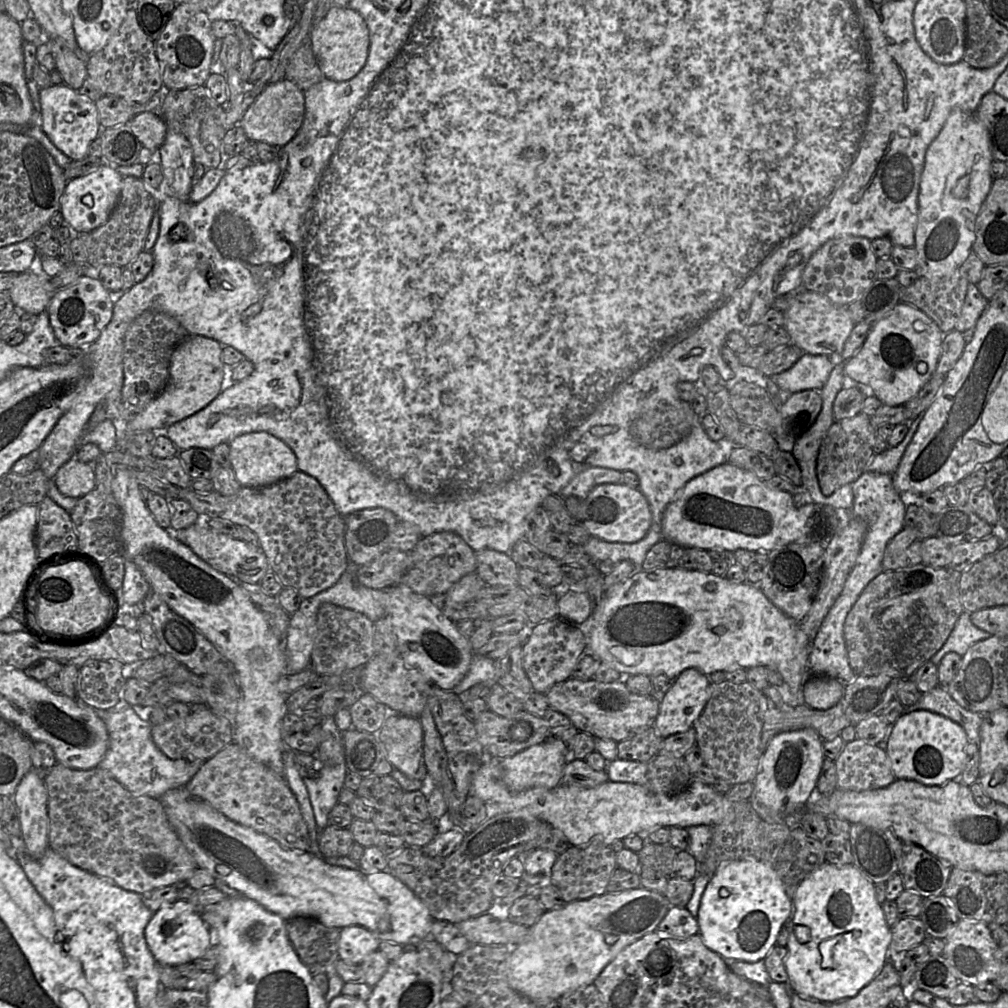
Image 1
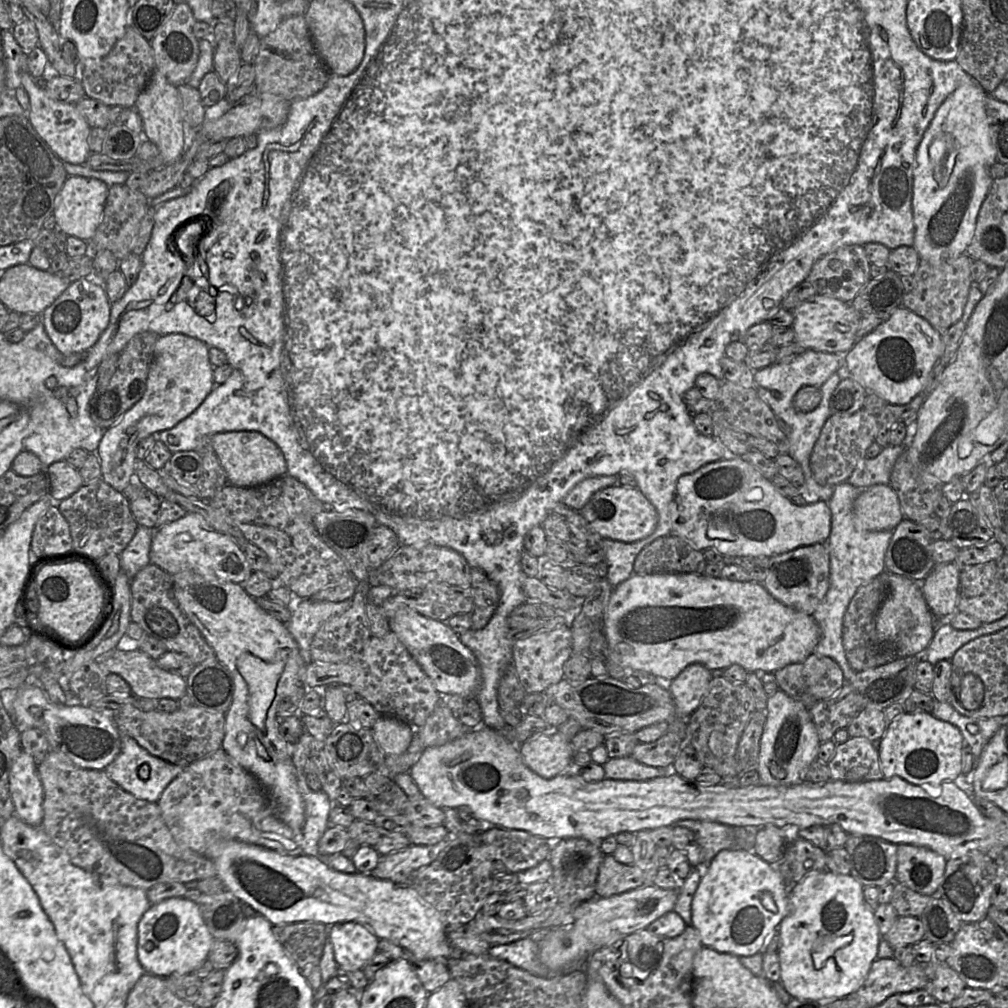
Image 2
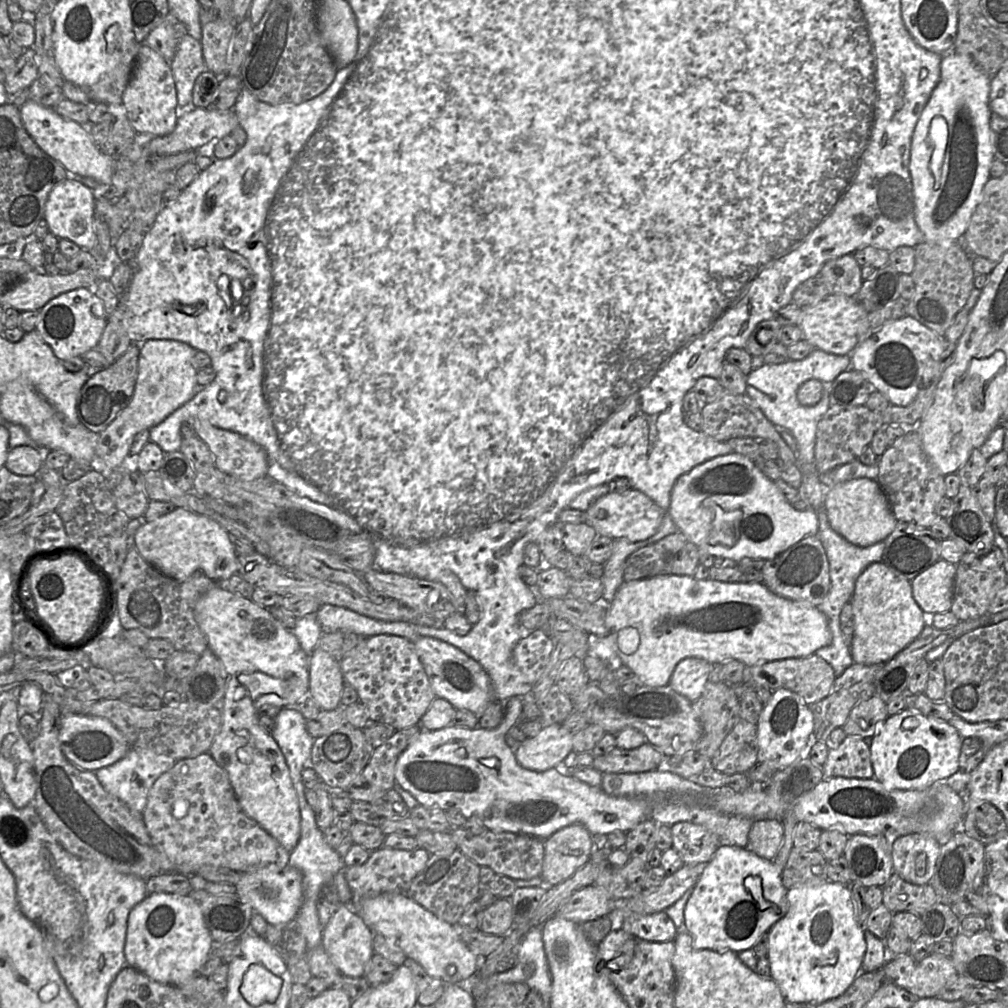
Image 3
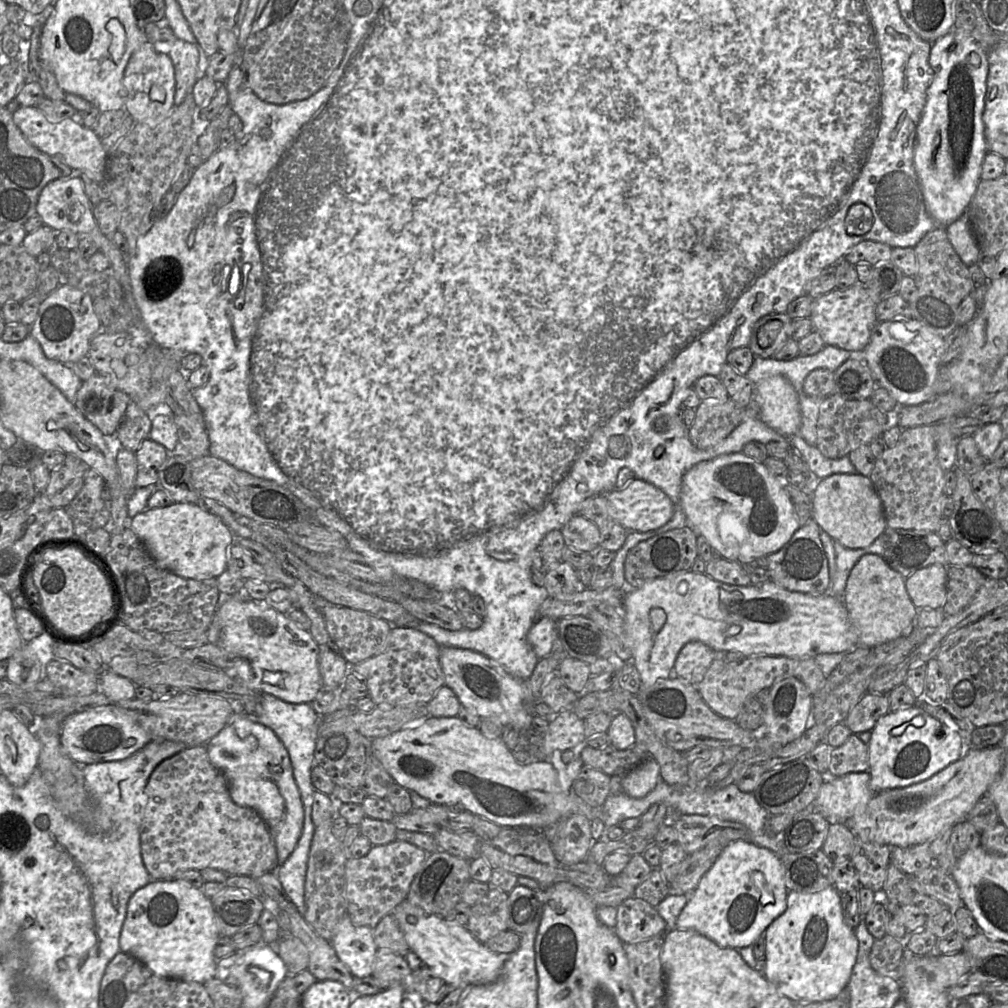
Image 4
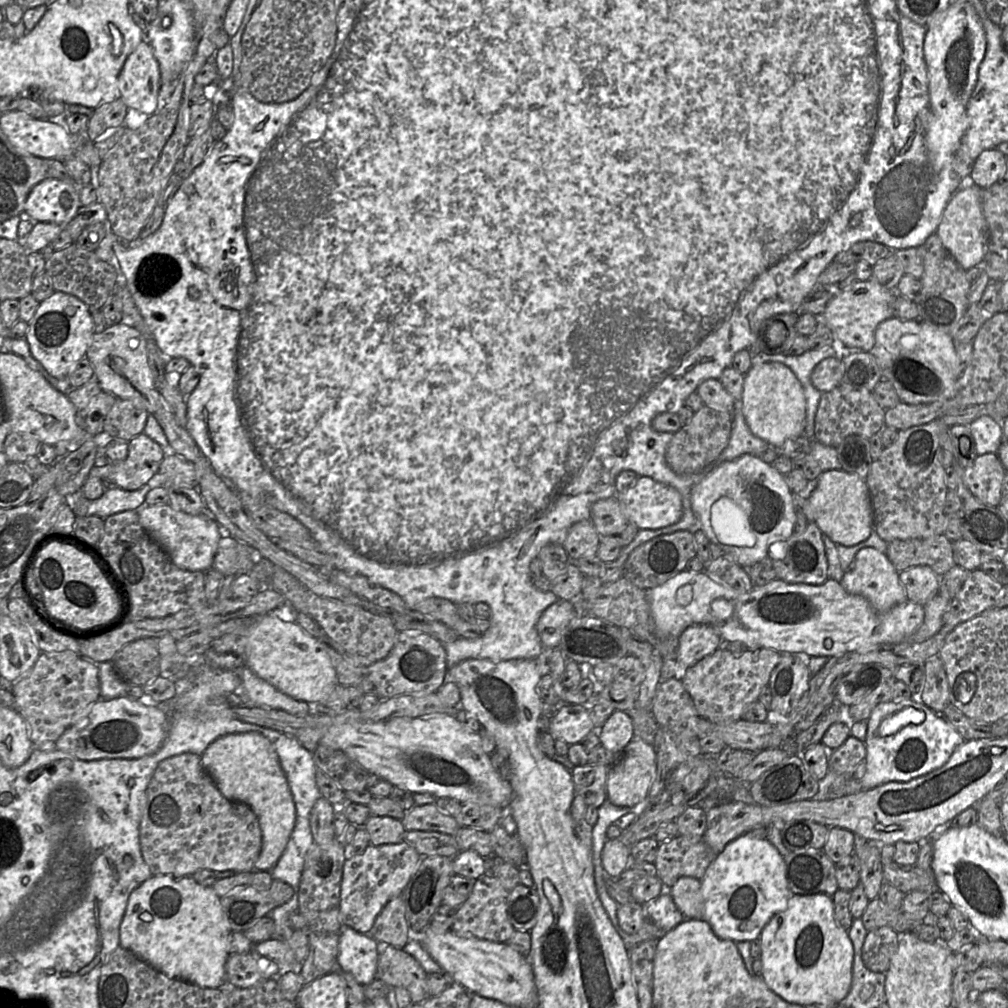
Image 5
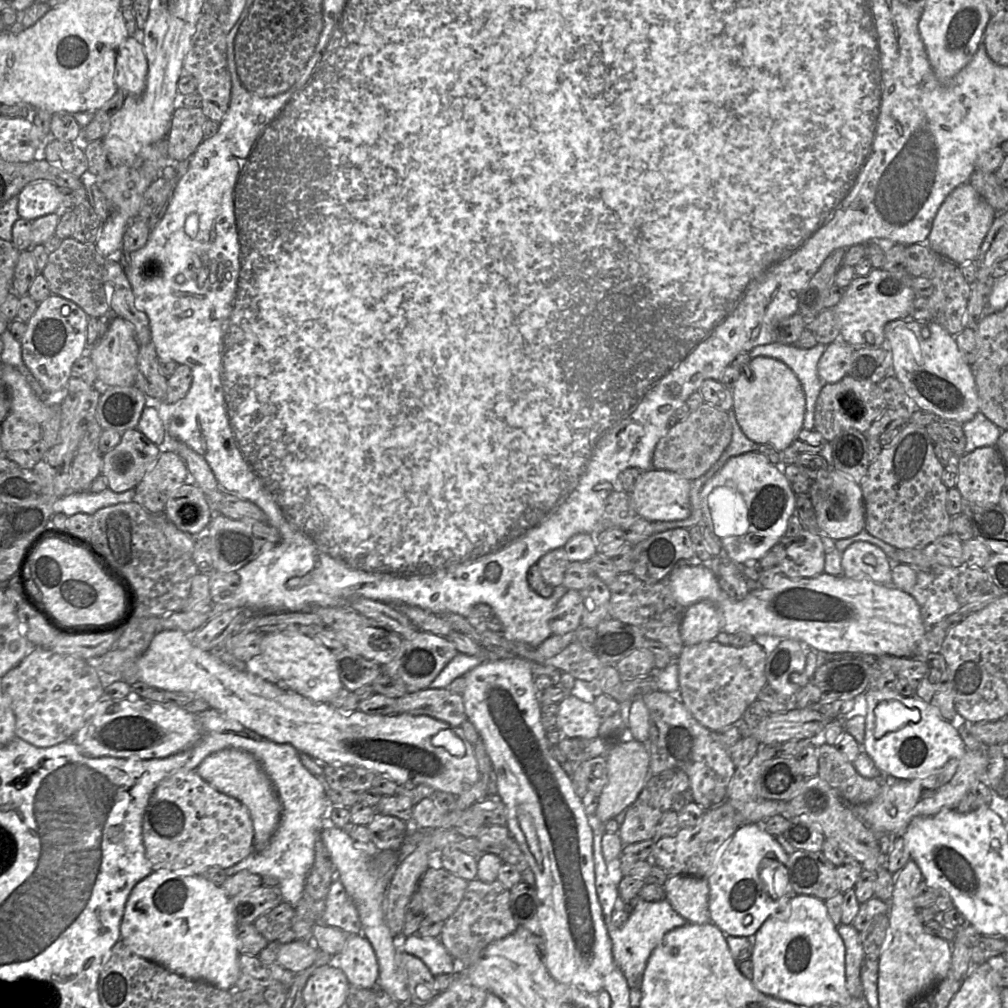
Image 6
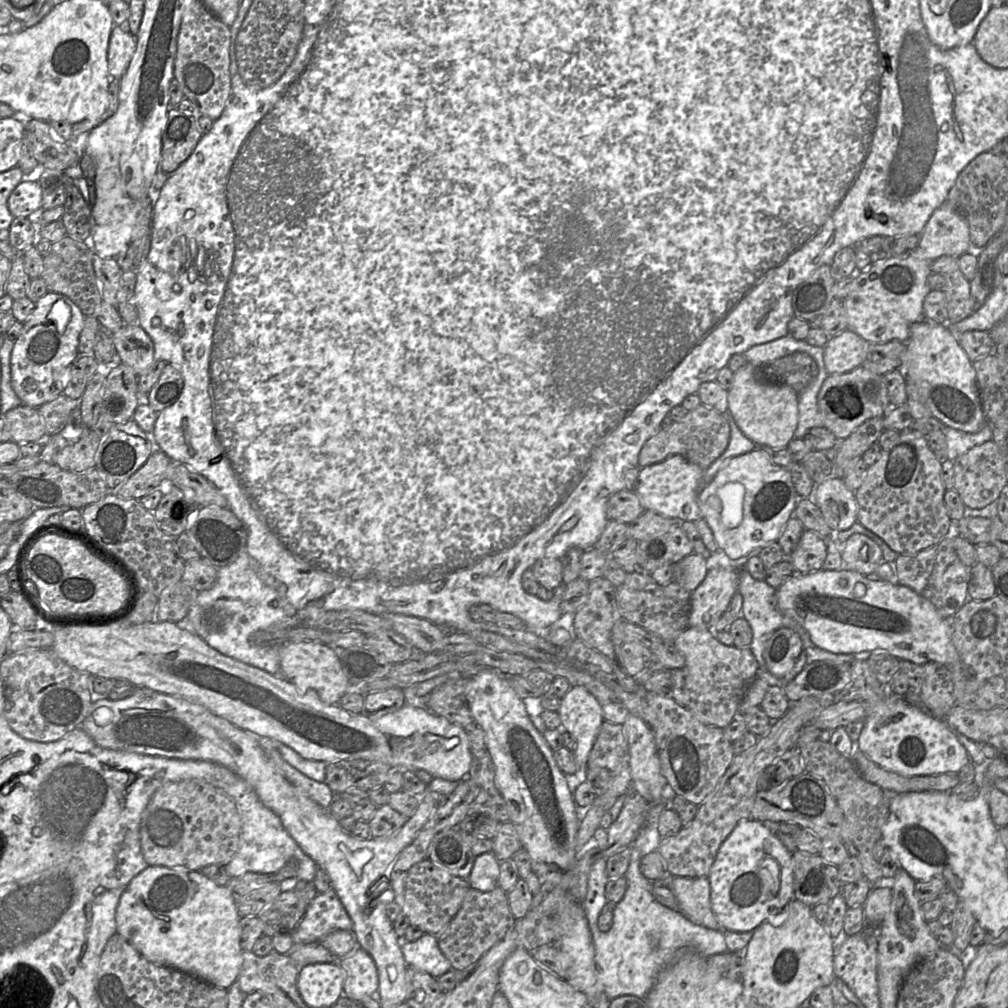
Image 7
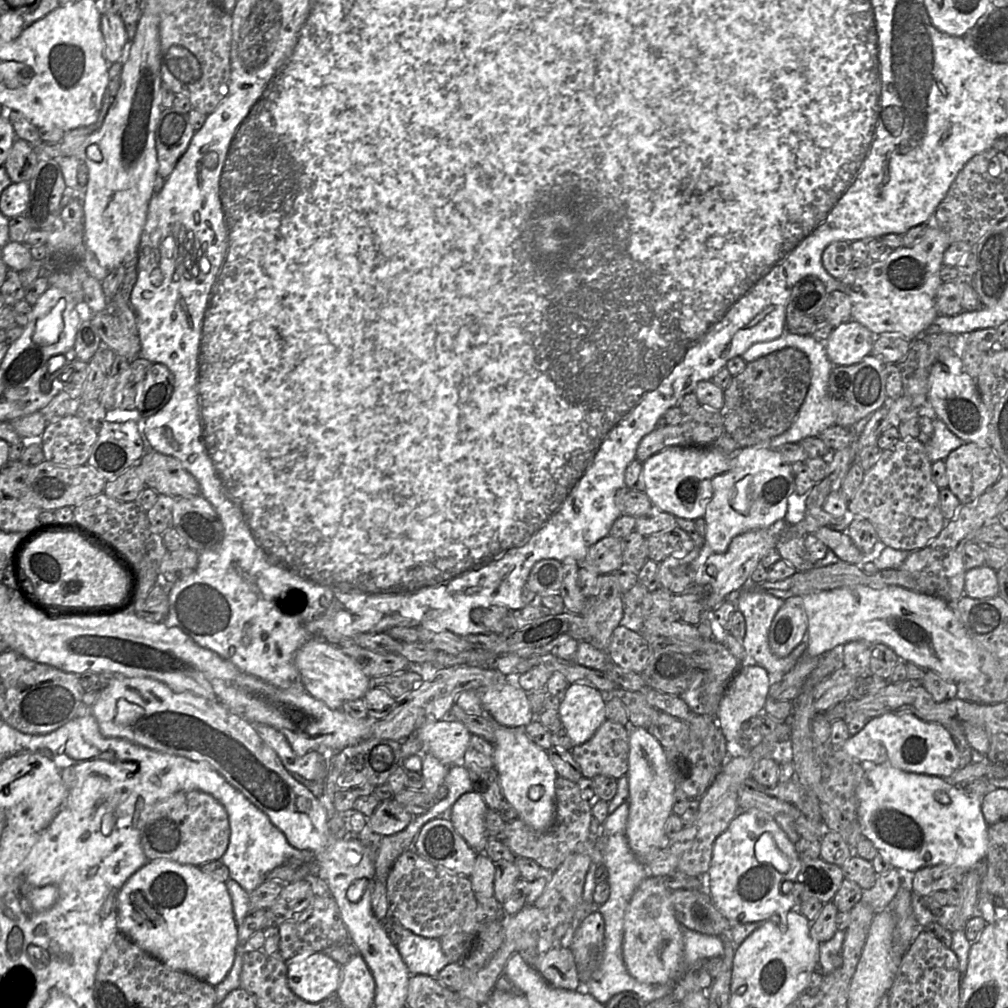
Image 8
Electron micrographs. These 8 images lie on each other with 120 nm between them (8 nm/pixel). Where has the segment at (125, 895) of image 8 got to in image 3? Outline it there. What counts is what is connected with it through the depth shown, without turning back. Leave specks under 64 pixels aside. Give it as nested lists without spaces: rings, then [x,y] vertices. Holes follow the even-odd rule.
[[[158,892],[136,904],[127,916],[124,957],[129,965],[155,981],[180,985],[200,971],[215,941],[201,910],[190,895]]]

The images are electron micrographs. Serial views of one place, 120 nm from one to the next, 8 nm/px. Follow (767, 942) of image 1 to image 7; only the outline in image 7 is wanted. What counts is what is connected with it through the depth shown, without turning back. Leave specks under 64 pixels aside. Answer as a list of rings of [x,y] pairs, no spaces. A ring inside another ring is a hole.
[[[742,819],[721,844],[715,861],[707,875],[710,885],[711,908],[725,931],[754,931],[763,922],[771,924],[773,914],[788,908],[796,899],[794,894],[792,853],[764,823],[755,819]]]

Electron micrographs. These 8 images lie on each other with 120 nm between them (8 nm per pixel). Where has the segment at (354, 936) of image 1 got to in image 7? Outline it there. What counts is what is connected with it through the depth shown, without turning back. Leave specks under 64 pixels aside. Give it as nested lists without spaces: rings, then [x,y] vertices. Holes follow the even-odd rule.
[[[357,947],[350,955],[338,960],[346,973],[343,995],[353,1001],[376,996],[379,989],[377,966],[363,948]]]

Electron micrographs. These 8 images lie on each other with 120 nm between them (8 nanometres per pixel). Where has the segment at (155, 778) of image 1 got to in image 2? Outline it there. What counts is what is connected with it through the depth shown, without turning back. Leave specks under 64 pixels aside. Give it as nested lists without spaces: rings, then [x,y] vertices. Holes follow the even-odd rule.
[[[122,734],[121,751],[104,771],[123,790],[134,797],[151,803],[157,803],[163,791],[183,772],[186,766],[169,763],[156,757],[142,748],[133,738]]]

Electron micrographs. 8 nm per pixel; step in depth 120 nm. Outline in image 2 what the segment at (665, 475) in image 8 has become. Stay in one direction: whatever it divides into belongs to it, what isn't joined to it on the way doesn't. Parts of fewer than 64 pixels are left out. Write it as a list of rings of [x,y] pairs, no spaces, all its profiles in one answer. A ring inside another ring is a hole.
[[[620,484],[598,491],[579,512],[598,538],[624,543],[638,542],[650,536],[658,524],[658,513],[655,507],[640,489]]]

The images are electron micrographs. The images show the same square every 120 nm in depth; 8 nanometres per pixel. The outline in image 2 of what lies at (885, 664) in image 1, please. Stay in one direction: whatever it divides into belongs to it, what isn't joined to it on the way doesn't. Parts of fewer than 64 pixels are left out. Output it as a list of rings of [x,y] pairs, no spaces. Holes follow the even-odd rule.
[[[885,571],[867,585],[861,586],[844,615],[844,650],[850,666],[856,672],[876,668],[899,658],[897,648],[892,644],[881,642],[876,632],[876,615],[887,595],[887,573]]]

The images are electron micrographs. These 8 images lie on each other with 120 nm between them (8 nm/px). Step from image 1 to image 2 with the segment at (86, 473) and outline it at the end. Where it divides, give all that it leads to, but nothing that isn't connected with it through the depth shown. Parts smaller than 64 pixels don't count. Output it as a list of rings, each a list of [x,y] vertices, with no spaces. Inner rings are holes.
[[[65,460],[49,465],[46,473],[49,479],[49,494],[54,501],[62,501],[70,497],[84,485],[79,469]]]

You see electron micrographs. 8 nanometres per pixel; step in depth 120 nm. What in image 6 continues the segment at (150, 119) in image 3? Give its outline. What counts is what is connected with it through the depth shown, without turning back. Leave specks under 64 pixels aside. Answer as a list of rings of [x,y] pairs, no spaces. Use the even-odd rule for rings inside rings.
[[[131,36],[127,37],[117,51],[114,71],[116,86],[126,95],[139,96],[145,90],[147,73],[143,44]]]

